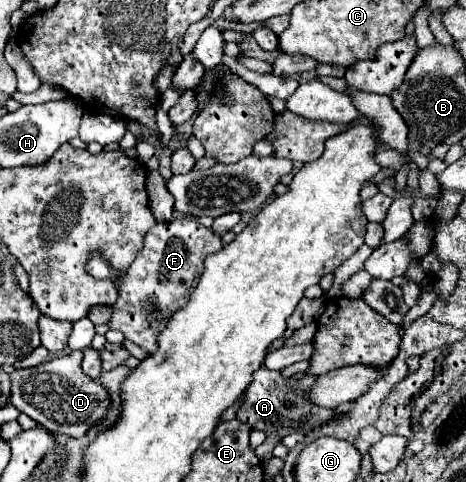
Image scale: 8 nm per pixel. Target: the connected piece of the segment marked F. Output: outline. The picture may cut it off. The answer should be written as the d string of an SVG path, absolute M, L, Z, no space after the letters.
M178 218L166 224L156 224L150 232L146 232L144 248L128 270L112 268L110 262L102 258L102 252L94 250L94 254L90 254L90 262L86 262L86 272L94 280L110 278L118 286L118 300L112 306L112 318L108 326L112 330L120 330L126 340L138 344L148 356L154 354L158 348L156 338L164 328L158 324L168 320L188 302L204 270L204 258L212 252L218 252L222 246L222 236L214 234L210 228L204 228L198 220Z

